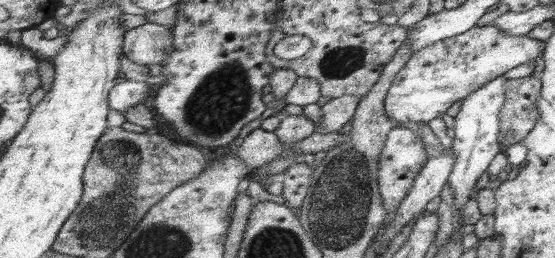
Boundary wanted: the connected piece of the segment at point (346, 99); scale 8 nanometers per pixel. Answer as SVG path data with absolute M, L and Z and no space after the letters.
M353 94L329 100L321 107L322 121L316 126L316 132L321 135L340 132L347 121L352 121L361 100L359 96Z

